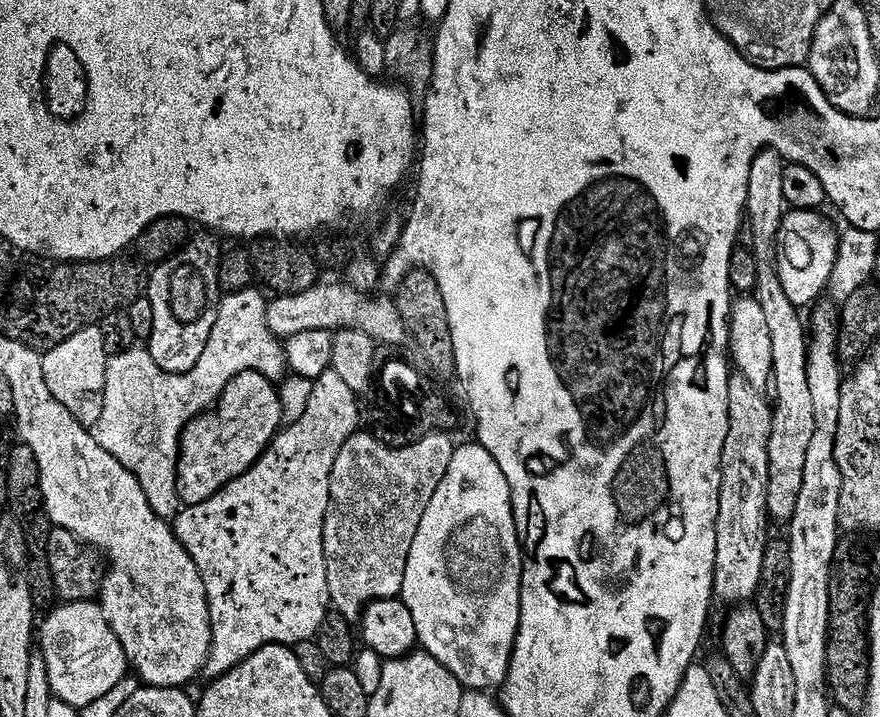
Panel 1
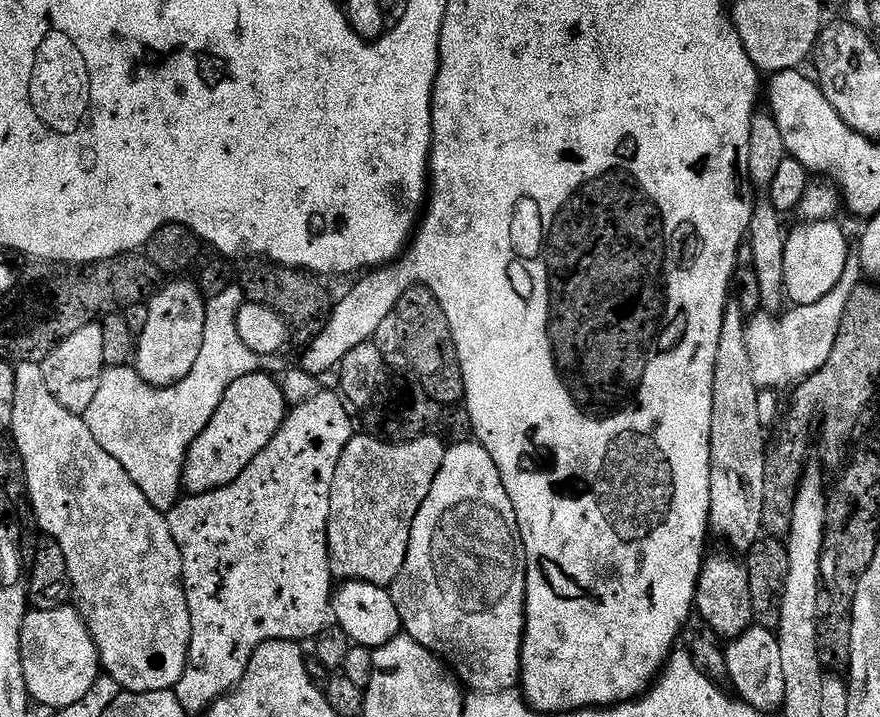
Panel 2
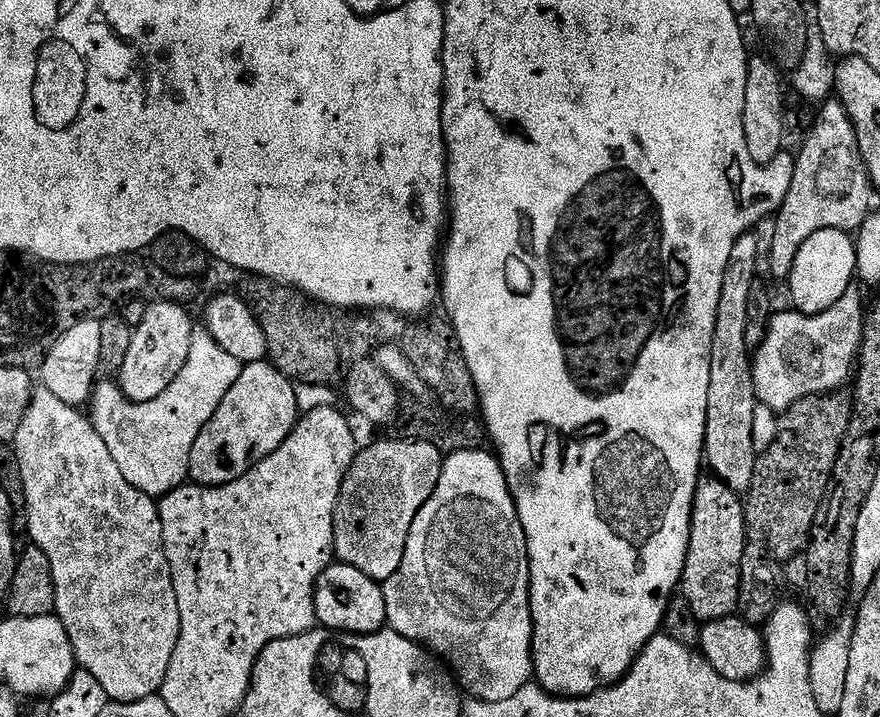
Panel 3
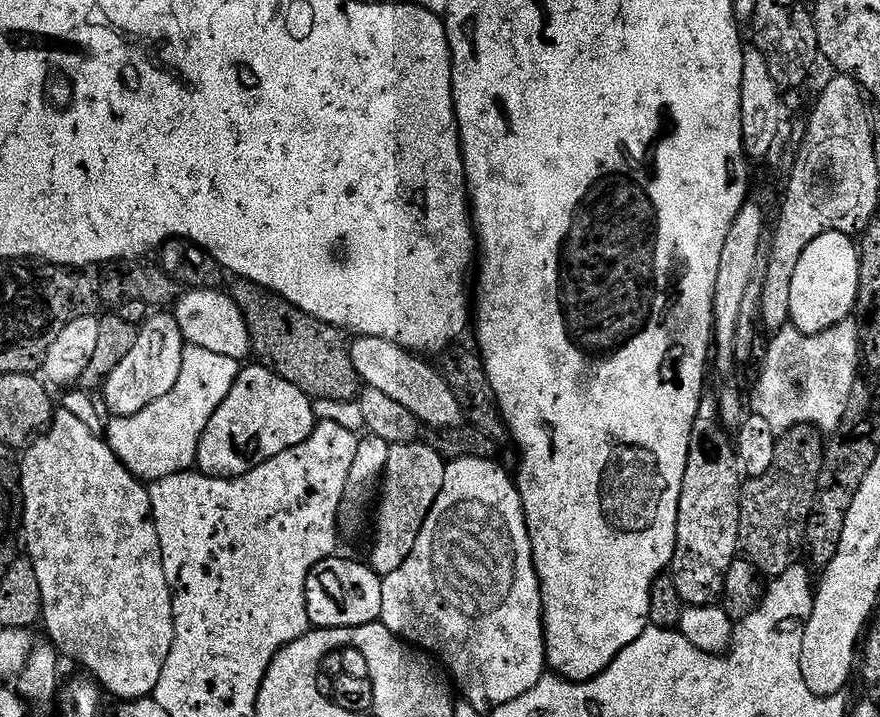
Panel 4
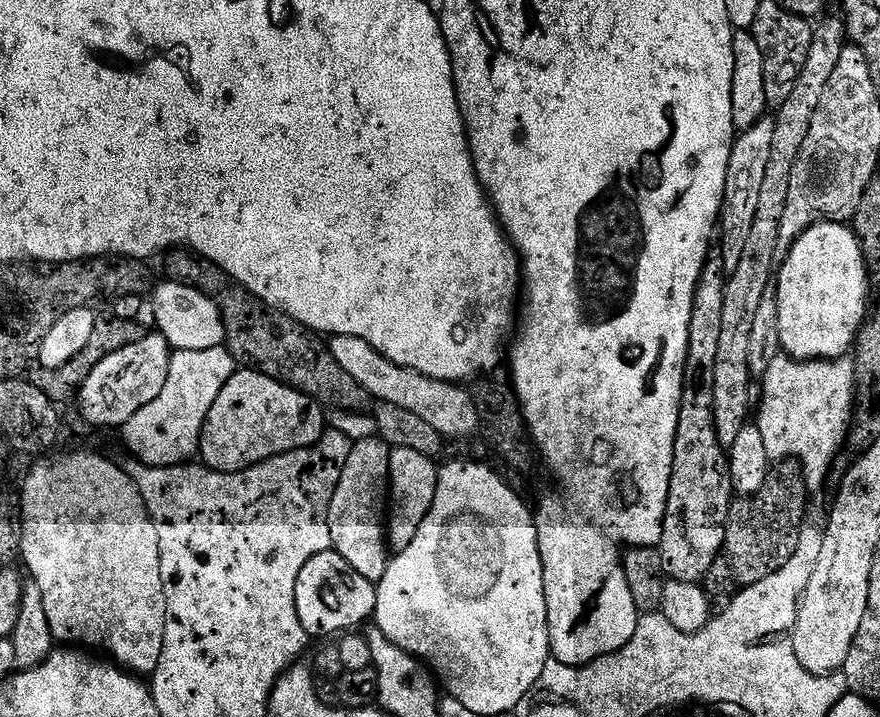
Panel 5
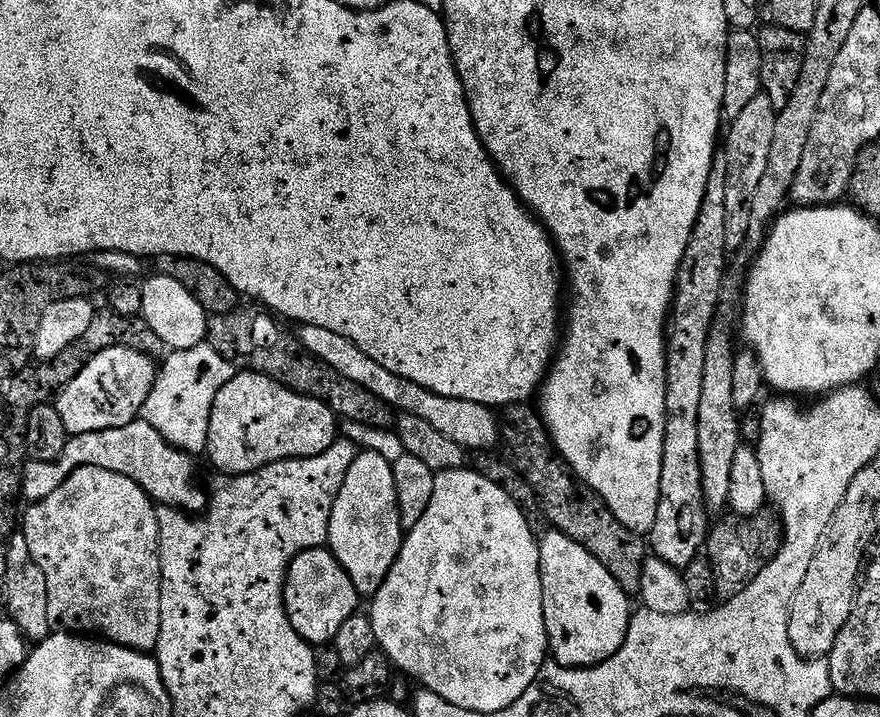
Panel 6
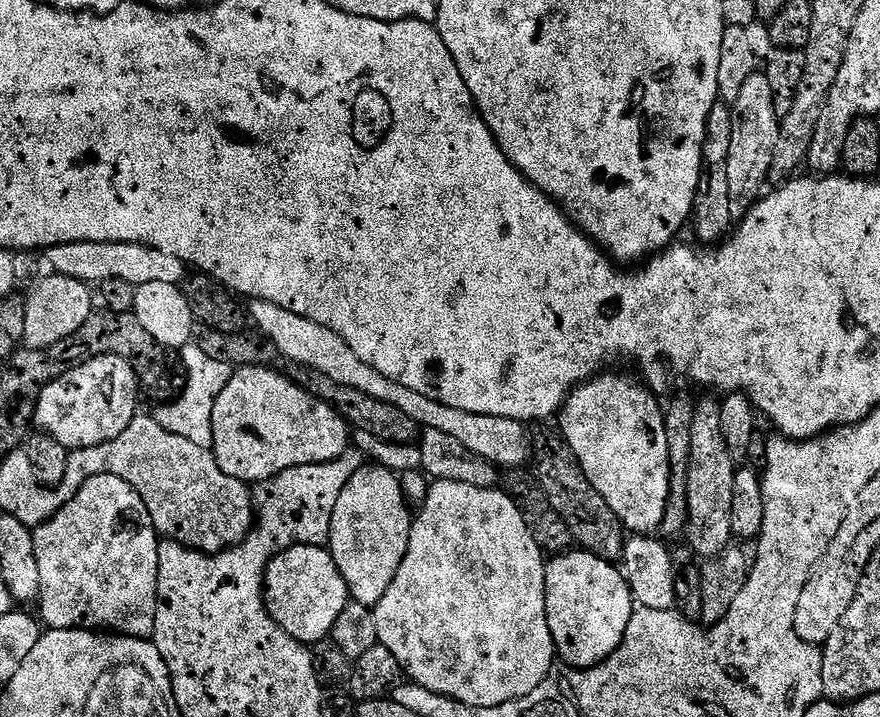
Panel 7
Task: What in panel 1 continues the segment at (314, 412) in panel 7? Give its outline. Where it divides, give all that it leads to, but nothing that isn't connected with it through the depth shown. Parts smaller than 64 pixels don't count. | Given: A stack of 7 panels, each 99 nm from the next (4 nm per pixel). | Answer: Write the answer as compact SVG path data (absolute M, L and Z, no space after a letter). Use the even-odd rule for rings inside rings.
M257 372L238 374L215 405L190 421L180 435L176 489L181 501L185 505L206 502L206 498L218 494L230 481L246 474L256 464L256 459L267 452L281 427L277 385Z

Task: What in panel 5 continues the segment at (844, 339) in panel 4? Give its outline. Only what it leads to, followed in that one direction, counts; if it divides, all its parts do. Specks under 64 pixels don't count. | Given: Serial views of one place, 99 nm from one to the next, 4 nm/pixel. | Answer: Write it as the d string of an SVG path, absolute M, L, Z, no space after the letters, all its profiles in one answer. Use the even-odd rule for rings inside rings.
M781 354L778 358L774 358L774 362L770 362L770 366L766 370L766 374L762 378L764 384L764 397L759 397L758 412L760 408L760 420L758 419L758 427L762 430L762 439L766 441L766 454L769 461L783 462L789 458L795 458L800 467L804 470L804 481L807 482L809 489L816 490L820 488L828 480L828 471L832 468L832 463L836 460L836 455L840 452L840 447L844 444L844 439L849 439L850 425L852 423L852 413L854 411L854 368L851 363L839 360L793 360L787 354Z

